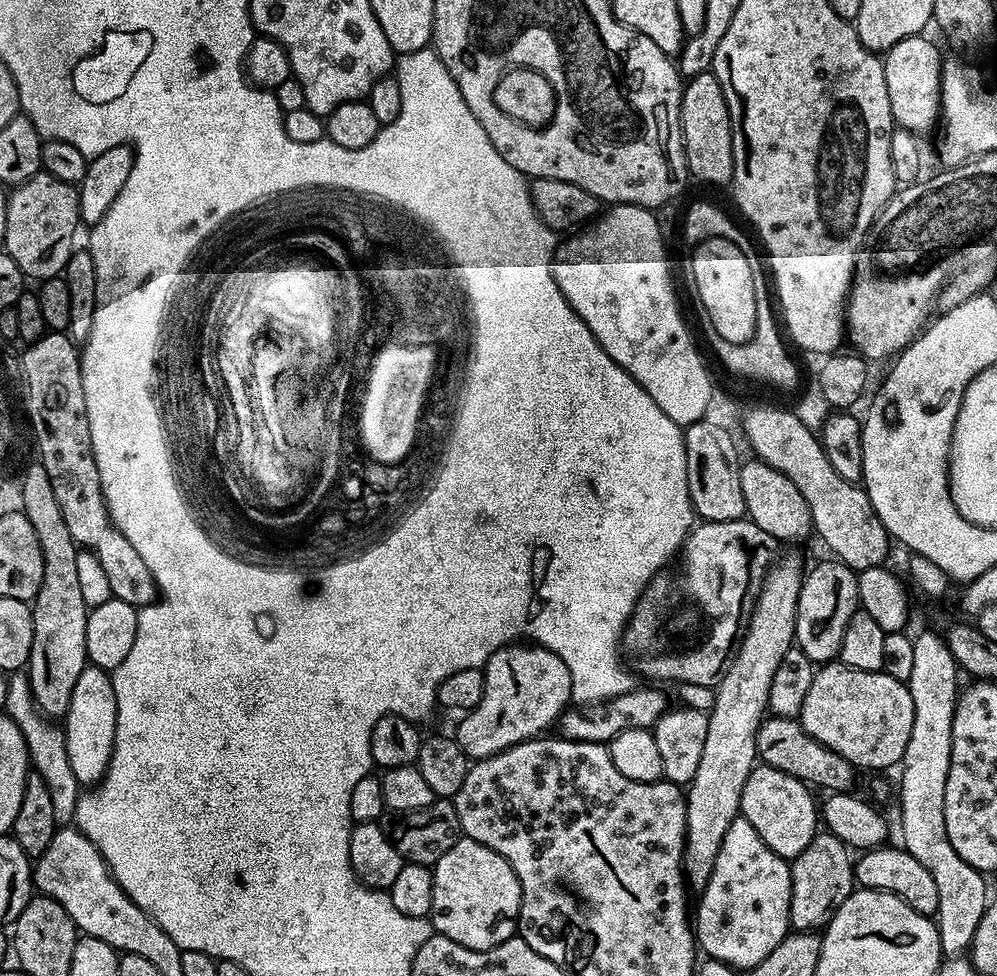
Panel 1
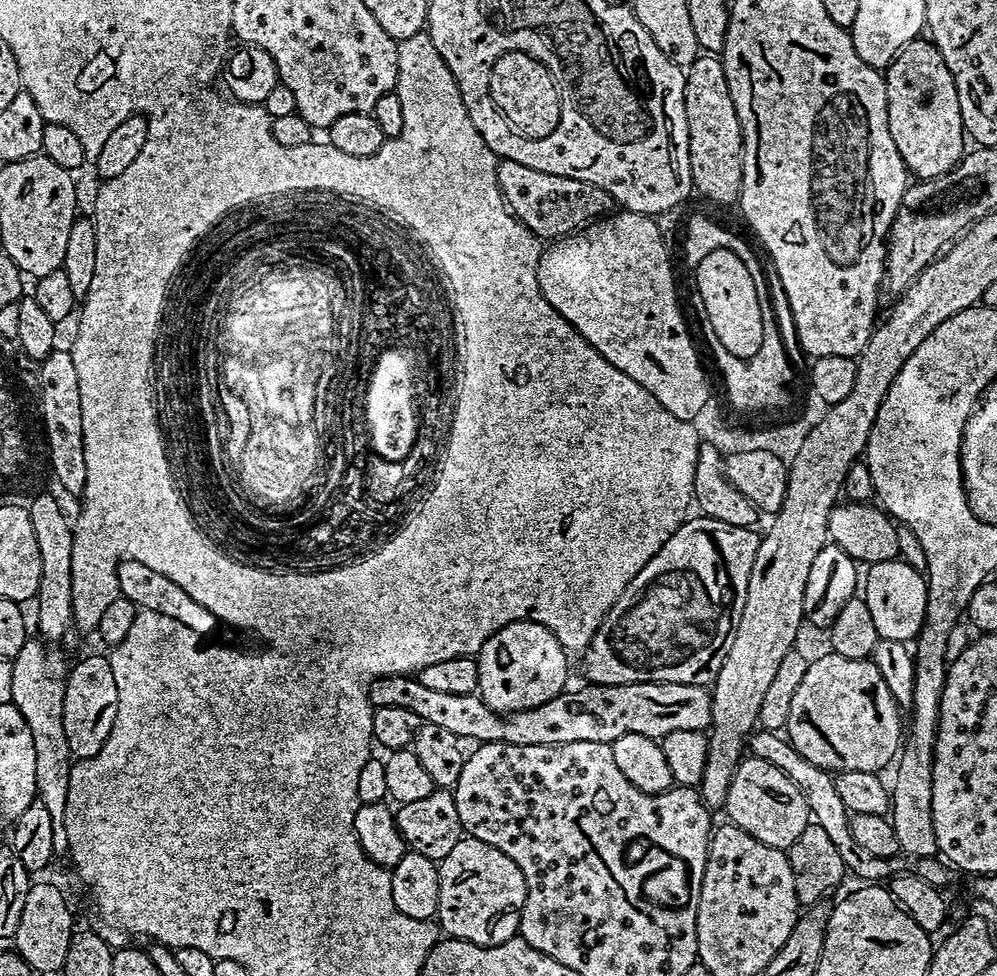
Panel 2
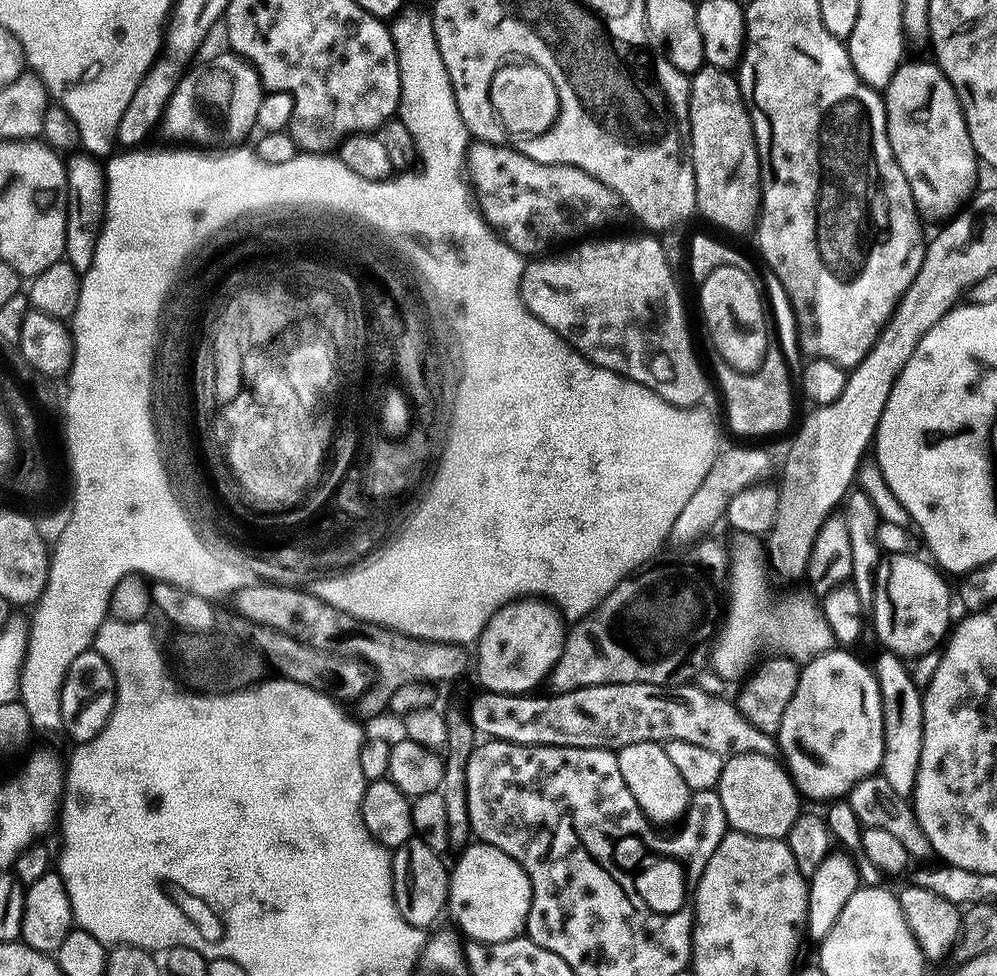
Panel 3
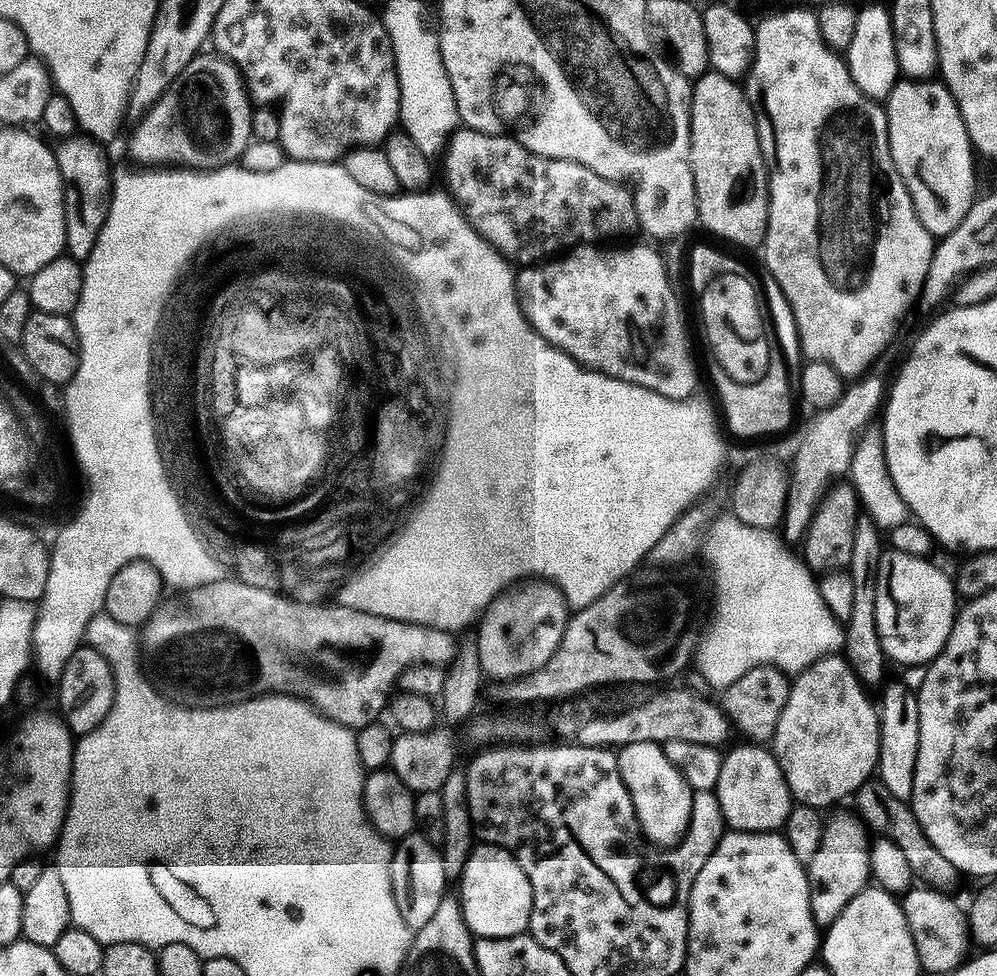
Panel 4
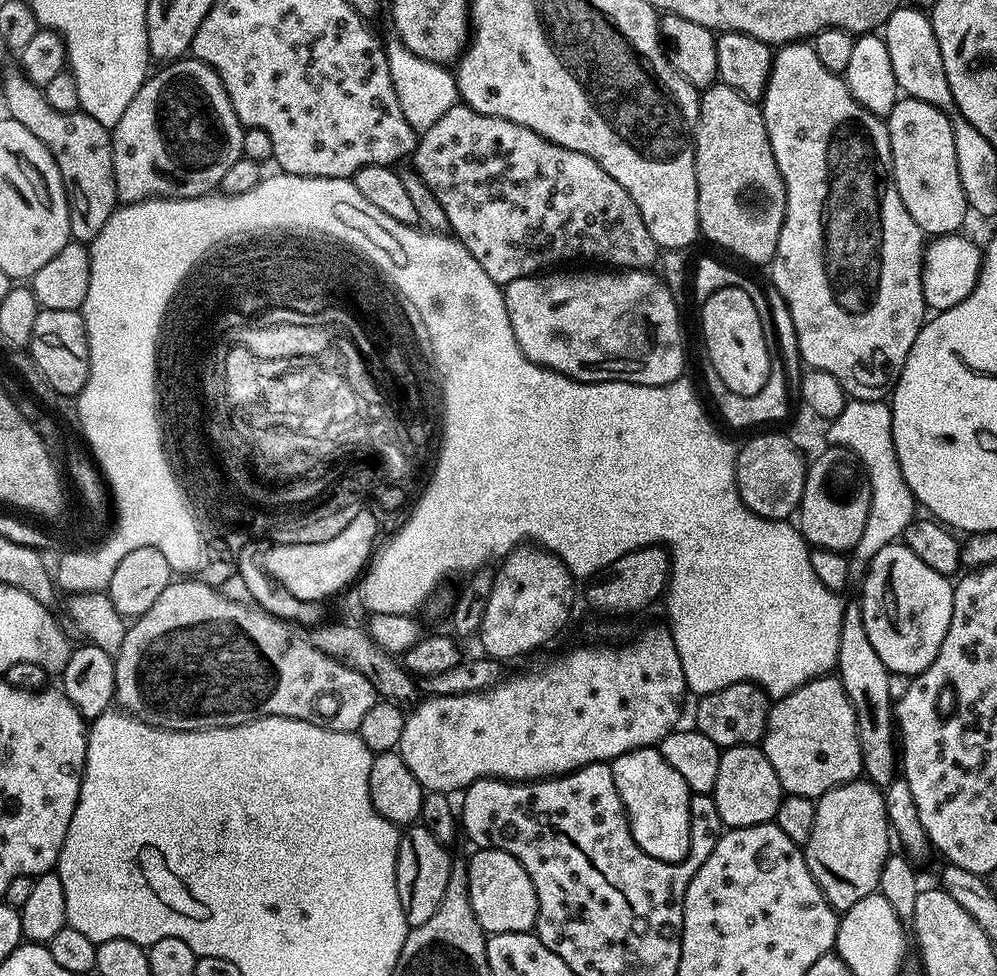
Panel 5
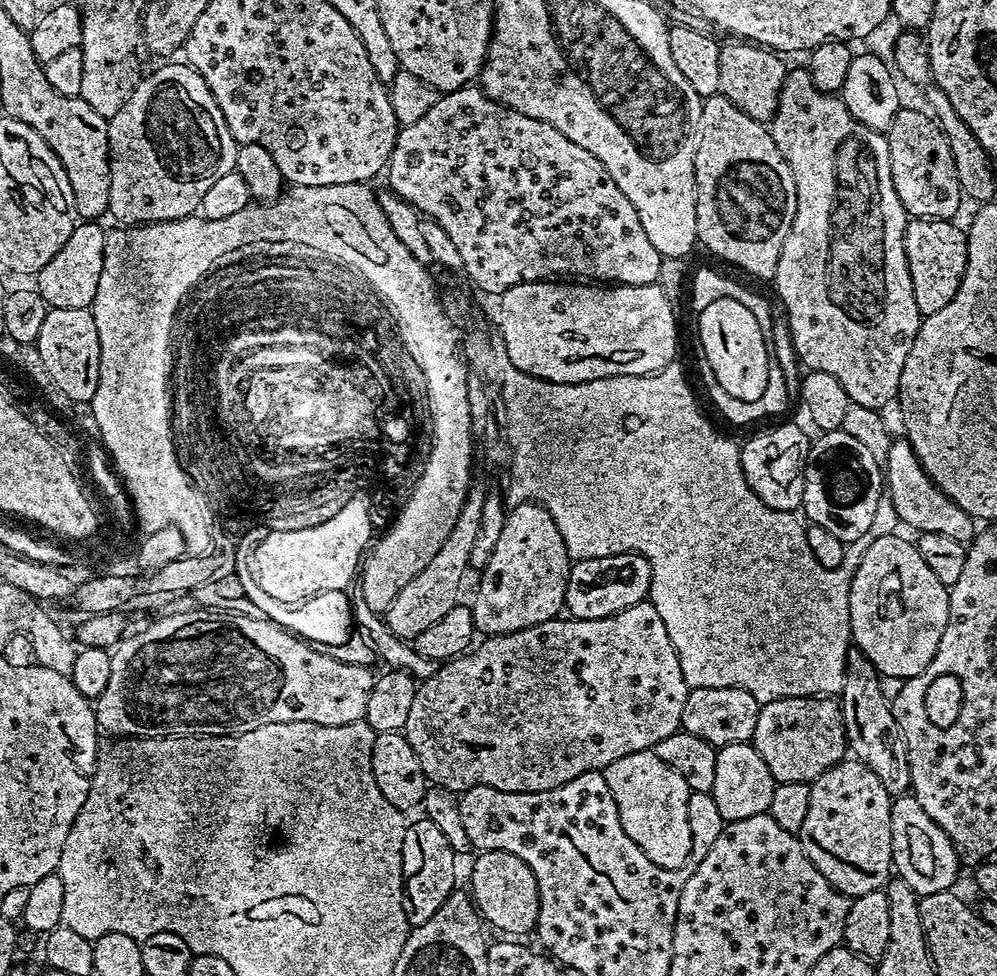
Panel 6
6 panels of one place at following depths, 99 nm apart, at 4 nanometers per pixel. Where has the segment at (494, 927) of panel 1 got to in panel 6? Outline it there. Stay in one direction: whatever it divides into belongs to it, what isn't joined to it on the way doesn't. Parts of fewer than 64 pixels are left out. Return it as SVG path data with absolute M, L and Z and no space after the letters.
M502 850L480 852L477 857L472 864L470 895L481 917L491 927L493 924L500 934L511 934L520 938L523 937L523 932L531 933L536 927L540 909L540 891L530 866L526 866L522 858Z

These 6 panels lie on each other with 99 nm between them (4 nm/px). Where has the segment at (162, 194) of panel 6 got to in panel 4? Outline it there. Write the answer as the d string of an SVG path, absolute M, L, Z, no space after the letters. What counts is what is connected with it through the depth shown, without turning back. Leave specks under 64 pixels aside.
M201 54L193 58L170 82L164 93L152 103L152 107L140 117L132 132L128 152L137 160L137 165L156 170L161 166L171 166L176 170L213 170L239 161L240 155L252 140L253 105L240 71L229 60L219 54Z

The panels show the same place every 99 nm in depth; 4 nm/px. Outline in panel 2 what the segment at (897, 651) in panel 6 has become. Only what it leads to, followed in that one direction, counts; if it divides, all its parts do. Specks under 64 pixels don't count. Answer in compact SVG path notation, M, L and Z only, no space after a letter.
M904 558L878 562L871 565L867 572L868 577L862 580L862 598L866 606L870 606L870 614L880 639L915 641L927 616L930 584L925 573L907 564Z

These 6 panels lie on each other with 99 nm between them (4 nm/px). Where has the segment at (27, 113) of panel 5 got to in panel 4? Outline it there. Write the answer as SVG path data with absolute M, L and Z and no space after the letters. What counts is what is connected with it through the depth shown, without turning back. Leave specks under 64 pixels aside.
M77 134L61 139L54 151L60 176L65 185L76 191L76 212L67 213L66 242L67 255L81 262L87 260L90 250L94 250L94 242L98 242L98 234L108 217L108 207L112 201L114 171L108 165L108 156L104 153L105 145L92 139L87 134Z

